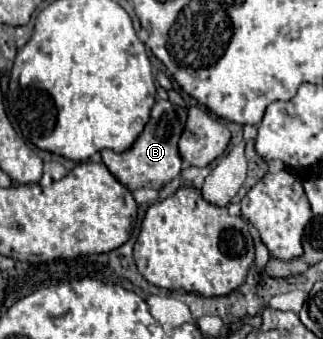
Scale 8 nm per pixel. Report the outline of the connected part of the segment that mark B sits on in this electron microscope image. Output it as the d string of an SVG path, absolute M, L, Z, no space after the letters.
M159 99L153 105L151 119L145 125L143 133L139 135L139 139L135 141L135 145L125 153L115 153L111 149L101 151L103 163L131 191L139 189L139 187L159 189L159 173L161 173L161 187L163 187L169 181L173 181L181 171L181 157L177 153L177 141L181 137L181 131L183 131L183 117L179 115L179 107L173 105L169 99L165 99L165 101Z

